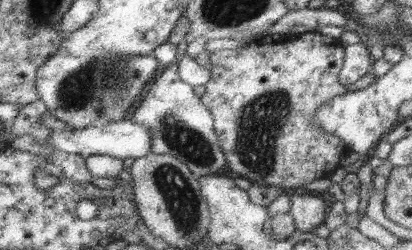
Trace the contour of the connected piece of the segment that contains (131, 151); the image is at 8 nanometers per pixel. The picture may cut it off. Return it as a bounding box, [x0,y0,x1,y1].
[48,118,151,159]

